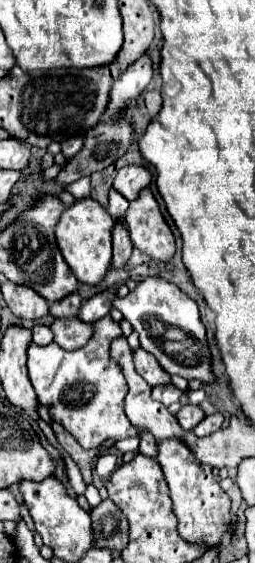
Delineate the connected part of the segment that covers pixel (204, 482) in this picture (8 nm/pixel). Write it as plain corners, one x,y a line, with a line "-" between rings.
175,437
159,441
157,451
159,453
155,459
165,473
171,499
173,499
173,511
179,519
181,537
195,543
207,543
209,547
217,545
223,539
223,535
231,531
231,521
235,521
235,517
231,515
231,509
229,509
231,501
227,493
221,489
221,485
215,481
211,467
199,463
199,459
195,459
189,447

